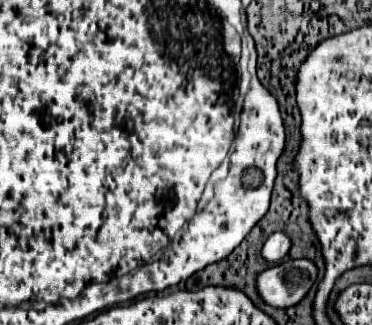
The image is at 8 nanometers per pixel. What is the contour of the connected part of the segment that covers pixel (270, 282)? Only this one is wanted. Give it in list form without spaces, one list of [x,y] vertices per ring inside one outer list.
[[[287,260],[261,272],[257,278],[257,290],[267,304],[289,308],[307,296],[315,280],[317,266],[313,260]]]

